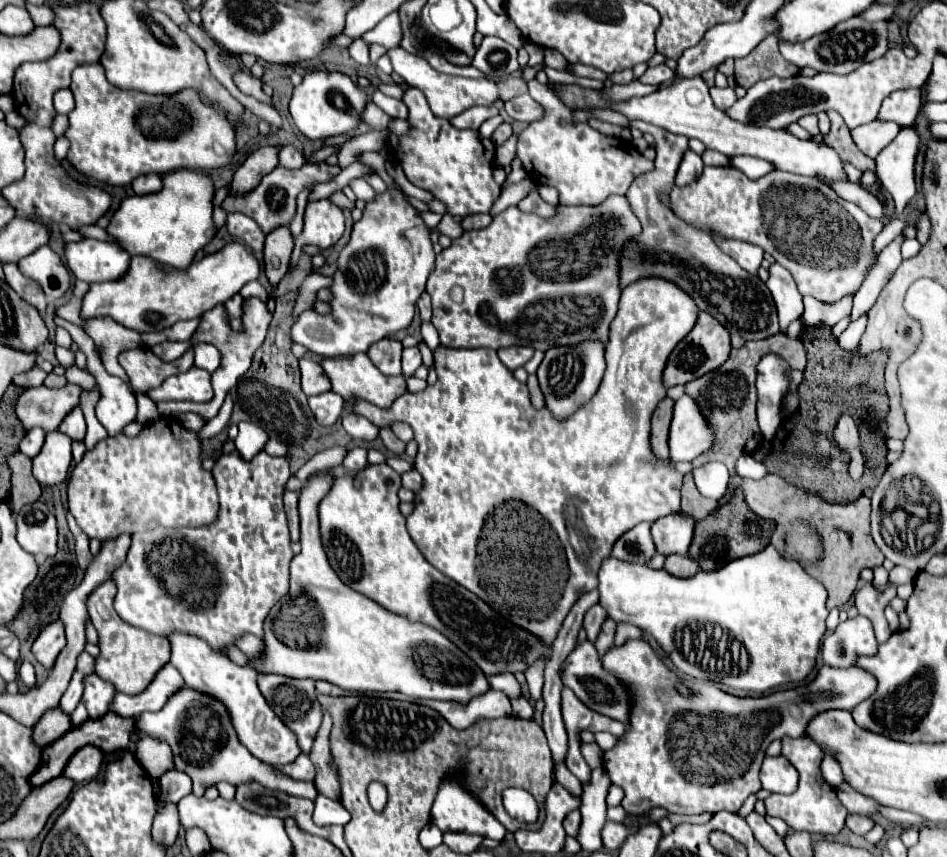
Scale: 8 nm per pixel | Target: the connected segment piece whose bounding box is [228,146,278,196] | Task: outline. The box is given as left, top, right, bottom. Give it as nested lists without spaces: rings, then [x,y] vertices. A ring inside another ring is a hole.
[[[264,146],[248,156],[248,160],[234,172],[232,182],[228,184],[228,190],[232,196],[248,194],[256,188],[256,182],[262,180],[264,174],[274,170],[278,166],[278,148]]]

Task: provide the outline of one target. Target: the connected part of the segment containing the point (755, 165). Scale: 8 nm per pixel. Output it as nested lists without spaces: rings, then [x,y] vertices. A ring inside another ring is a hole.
[[[736,156],[736,158],[730,158],[730,166],[738,168],[740,172],[744,172],[748,178],[756,180],[768,172],[772,172],[772,166],[768,166],[764,160],[758,160],[758,158],[750,158],[750,156]]]

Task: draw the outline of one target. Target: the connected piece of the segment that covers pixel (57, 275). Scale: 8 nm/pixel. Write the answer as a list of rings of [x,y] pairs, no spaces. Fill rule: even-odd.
[[[40,246],[36,252],[22,258],[18,268],[26,278],[38,282],[48,298],[60,298],[70,288],[68,268],[48,246]]]

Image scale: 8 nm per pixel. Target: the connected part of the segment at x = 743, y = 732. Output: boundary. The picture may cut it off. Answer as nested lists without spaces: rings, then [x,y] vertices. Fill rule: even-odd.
[[[626,640],[624,646],[612,646],[602,656],[604,668],[618,674],[634,694],[630,730],[620,738],[618,746],[604,754],[604,768],[610,774],[612,784],[618,784],[624,790],[622,806],[632,814],[648,812],[656,806],[668,808],[674,814],[702,814],[702,812],[738,812],[744,800],[760,790],[760,766],[764,760],[764,752],[770,742],[782,738],[784,734],[796,738],[806,732],[808,722],[824,710],[842,708],[852,710],[856,704],[866,700],[876,690],[876,680],[868,672],[852,666],[852,668],[834,668],[822,666],[812,684],[800,686],[794,690],[782,690],[768,696],[734,696],[718,688],[712,680],[694,680],[676,676],[662,658],[652,650],[646,640]],[[684,680],[692,690],[692,698],[684,698],[674,690],[674,682]],[[658,692],[670,694],[668,700],[662,700]]]

